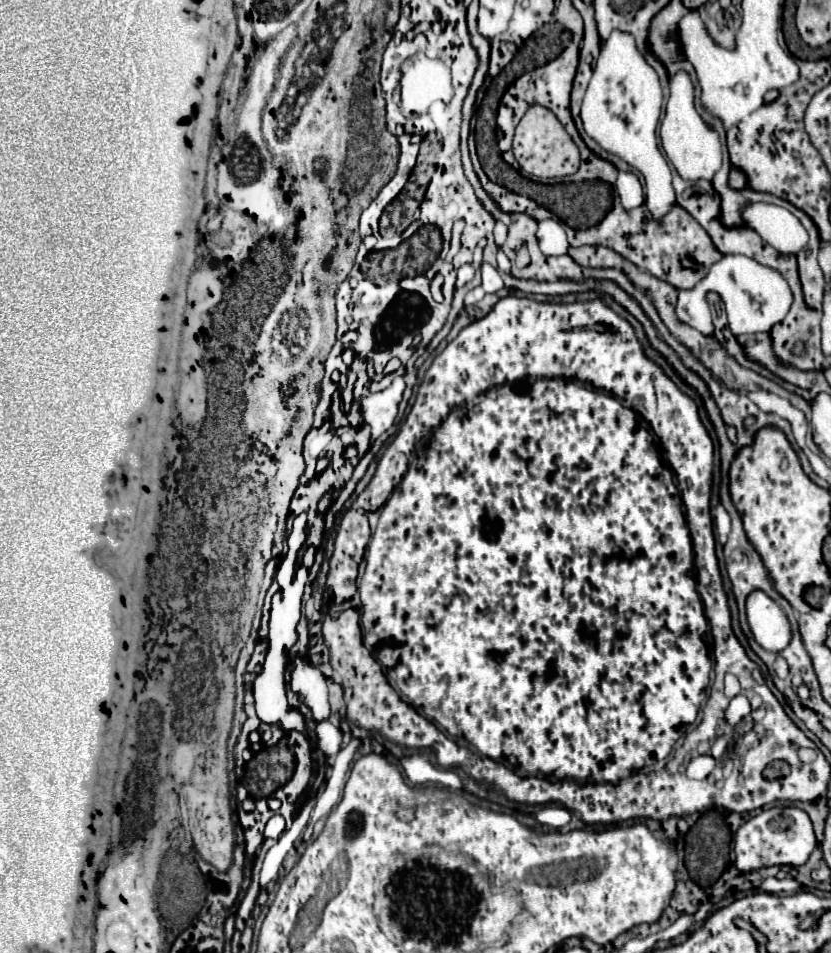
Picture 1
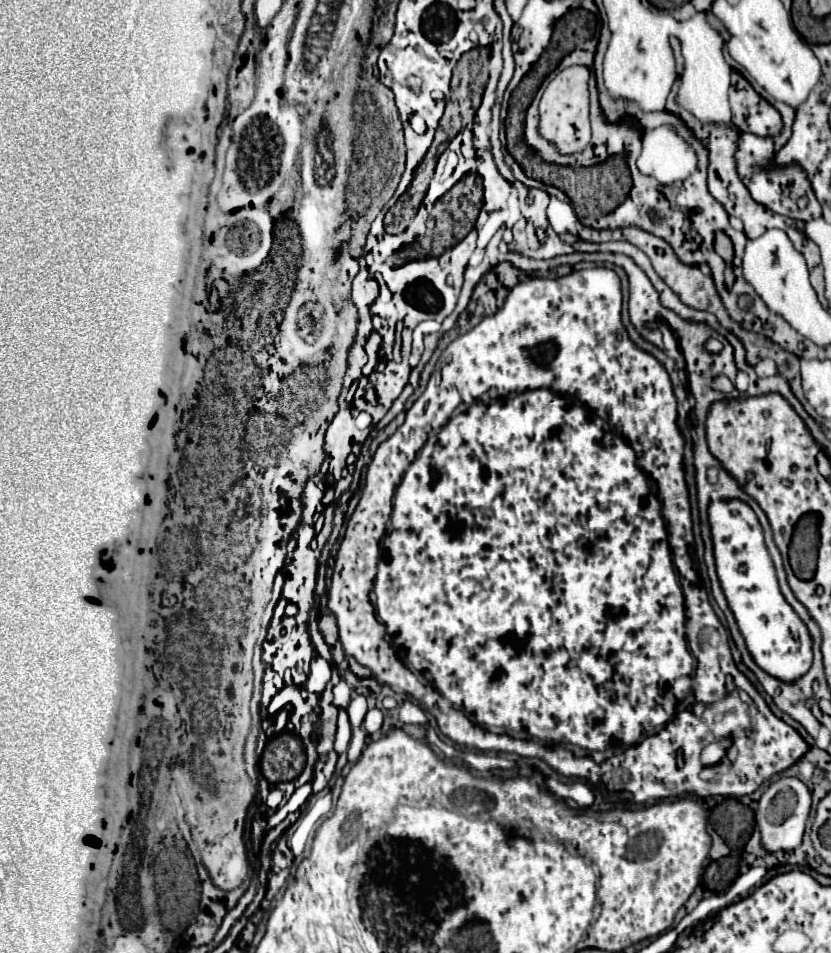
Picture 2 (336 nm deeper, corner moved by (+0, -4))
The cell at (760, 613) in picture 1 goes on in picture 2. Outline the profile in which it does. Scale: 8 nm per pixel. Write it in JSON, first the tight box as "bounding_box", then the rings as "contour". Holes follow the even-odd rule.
{"bounding_box":[709,499,813,683],"contour":[[[741,499],[711,501],[709,525],[717,577],[753,661],[771,677],[795,683],[813,663],[813,641],[807,625],[779,591],[775,567],[763,543],[763,529],[755,511]]]}

